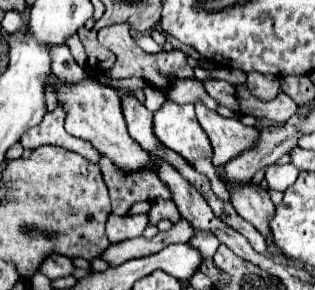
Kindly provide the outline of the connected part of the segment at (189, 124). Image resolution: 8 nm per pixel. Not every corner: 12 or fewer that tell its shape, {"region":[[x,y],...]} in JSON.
{"region":[[192,104],[154,114],[154,134],[210,178],[224,201],[230,194],[212,166],[212,144]]}

